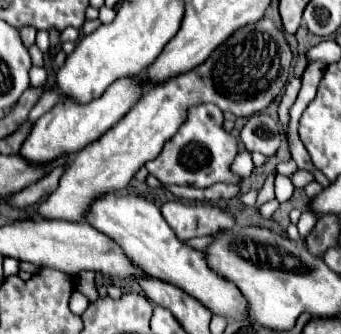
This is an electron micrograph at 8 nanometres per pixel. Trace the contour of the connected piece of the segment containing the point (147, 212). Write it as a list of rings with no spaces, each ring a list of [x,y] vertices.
[[[105,194],[101,200],[93,202],[87,214],[87,222],[113,238],[141,270],[145,270],[153,278],[183,288],[185,292],[189,292],[189,296],[201,300],[201,304],[205,304],[205,308],[209,308],[213,314],[223,318],[249,316],[249,302],[245,300],[241,290],[231,280],[227,280],[225,276],[217,276],[217,272],[209,268],[205,252],[187,246],[175,234],[175,230],[165,222],[161,208],[155,202],[139,198],[141,196]]]

